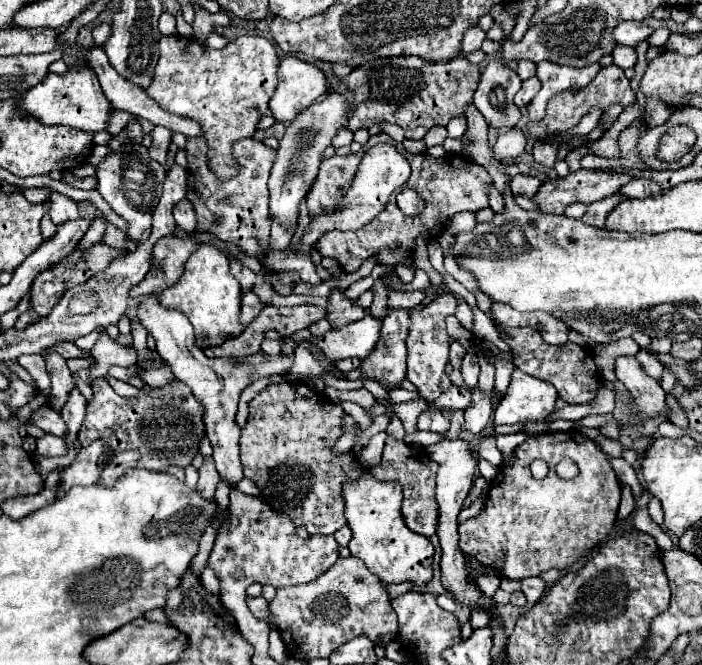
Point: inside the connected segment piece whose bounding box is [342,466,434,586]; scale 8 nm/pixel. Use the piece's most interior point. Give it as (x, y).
(380, 537)

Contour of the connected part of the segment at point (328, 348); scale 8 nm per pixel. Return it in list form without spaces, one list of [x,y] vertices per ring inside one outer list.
[[[368,314],[362,320],[352,322],[342,330],[330,330],[324,336],[318,338],[312,336],[310,340],[302,340],[300,344],[306,348],[310,348],[310,342],[318,344],[318,348],[322,348],[324,356],[330,362],[336,362],[338,358],[352,358],[352,356],[364,360],[376,348],[380,340],[380,330],[382,330],[382,320]]]

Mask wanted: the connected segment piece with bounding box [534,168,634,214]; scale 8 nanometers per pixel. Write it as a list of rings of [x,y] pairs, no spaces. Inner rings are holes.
[[[580,168],[578,172],[570,172],[566,178],[556,178],[556,180],[548,180],[540,186],[538,194],[534,196],[534,202],[540,206],[542,212],[546,214],[564,214],[566,204],[570,202],[584,202],[584,204],[592,204],[596,200],[602,200],[606,196],[616,194],[624,184],[632,182],[634,176],[632,174],[624,174],[624,172],[612,172],[612,170],[584,170]]]

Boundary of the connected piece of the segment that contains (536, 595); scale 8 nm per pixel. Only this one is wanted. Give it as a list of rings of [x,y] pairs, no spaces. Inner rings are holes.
[[[530,577],[521,581],[521,591],[528,602],[536,603],[546,591],[546,583],[539,577]]]

